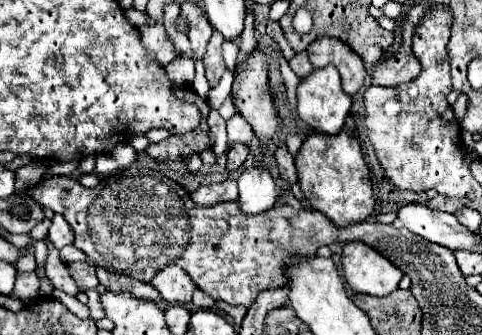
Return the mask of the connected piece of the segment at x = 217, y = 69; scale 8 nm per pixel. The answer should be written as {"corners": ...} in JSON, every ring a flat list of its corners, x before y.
{"corners":[[213,33,207,51,203,55,203,63,205,63,205,71,207,71,207,81,210,87,215,87,219,84,221,75,225,71,225,61,221,55,221,45,225,39,221,39,221,33]]}

